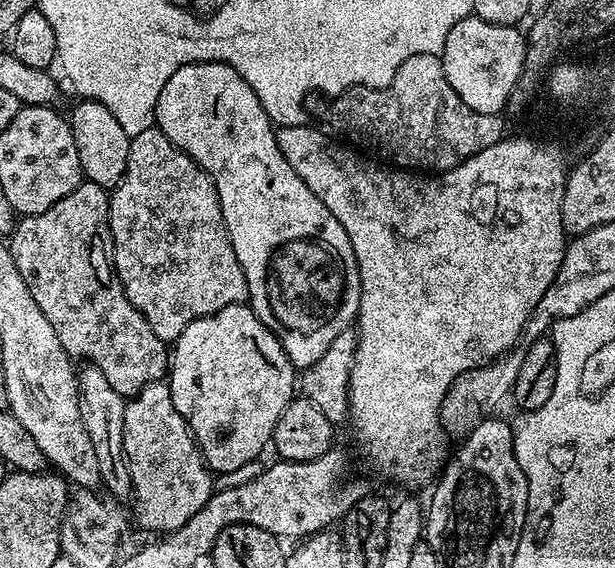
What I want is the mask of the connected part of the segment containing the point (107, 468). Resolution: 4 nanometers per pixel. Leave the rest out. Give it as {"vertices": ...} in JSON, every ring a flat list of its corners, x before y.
{"vertices":[[86,364,84,368,85,370,82,368,77,374,79,411,83,419,83,427,87,427,87,431,91,435,91,447,95,447,95,459,99,463,101,485,110,493,106,493,110,498,128,498,133,492,133,471,129,458,125,455,125,444,123,443,123,415,125,414,126,398,121,397,119,391,115,391,115,387,111,387,111,383,107,383,107,379,104,377,103,371,99,371,99,367]]}

